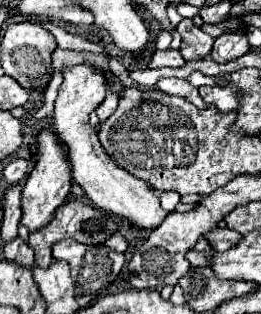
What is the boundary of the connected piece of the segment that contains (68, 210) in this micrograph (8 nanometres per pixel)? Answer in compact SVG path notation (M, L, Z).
M70 200L70 202L56 208L54 218L44 228L40 228L36 232L30 232L28 244L36 252L36 266L48 268L50 262L52 262L52 244L54 242L58 242L62 238L74 238L74 240L84 242L84 244L102 244L112 232L116 232L120 228L120 224L122 224L122 218L114 218L112 214L106 214L98 208L92 208L86 202Z

